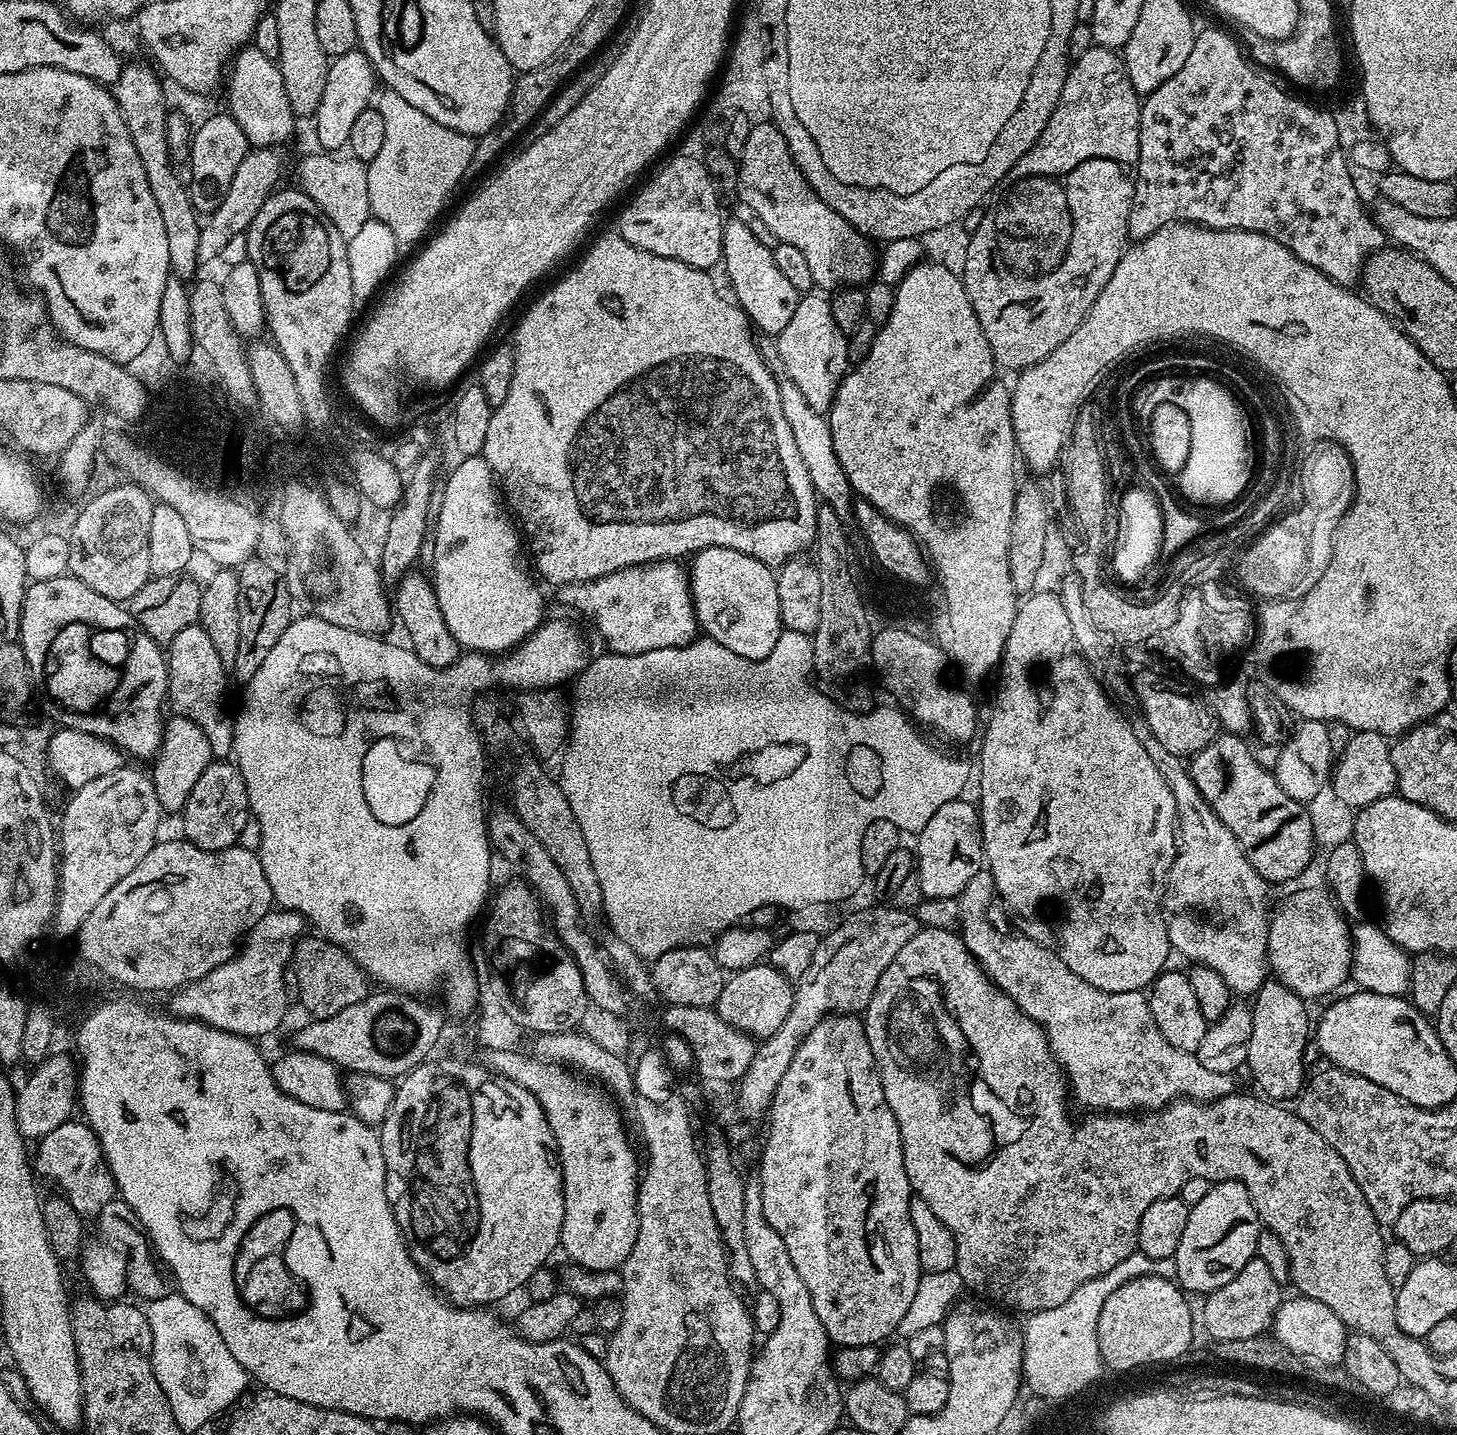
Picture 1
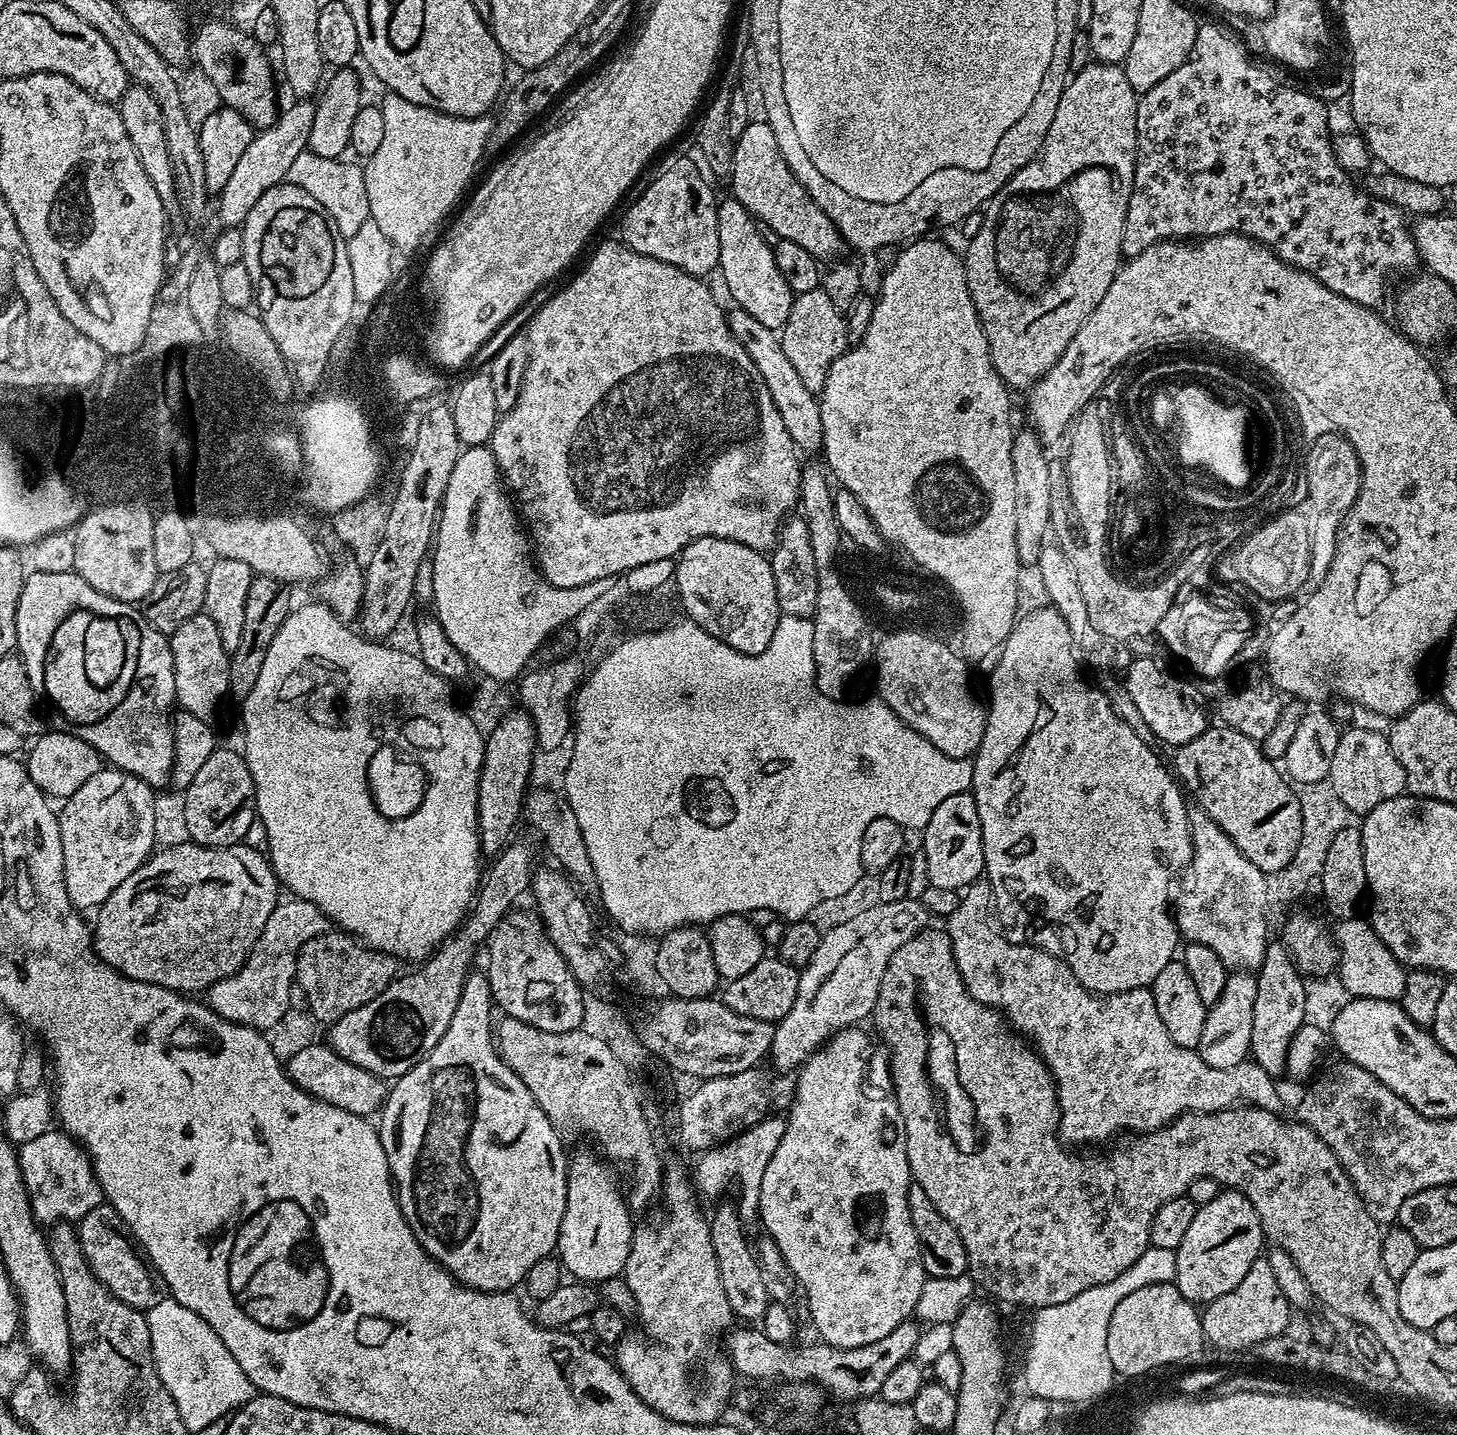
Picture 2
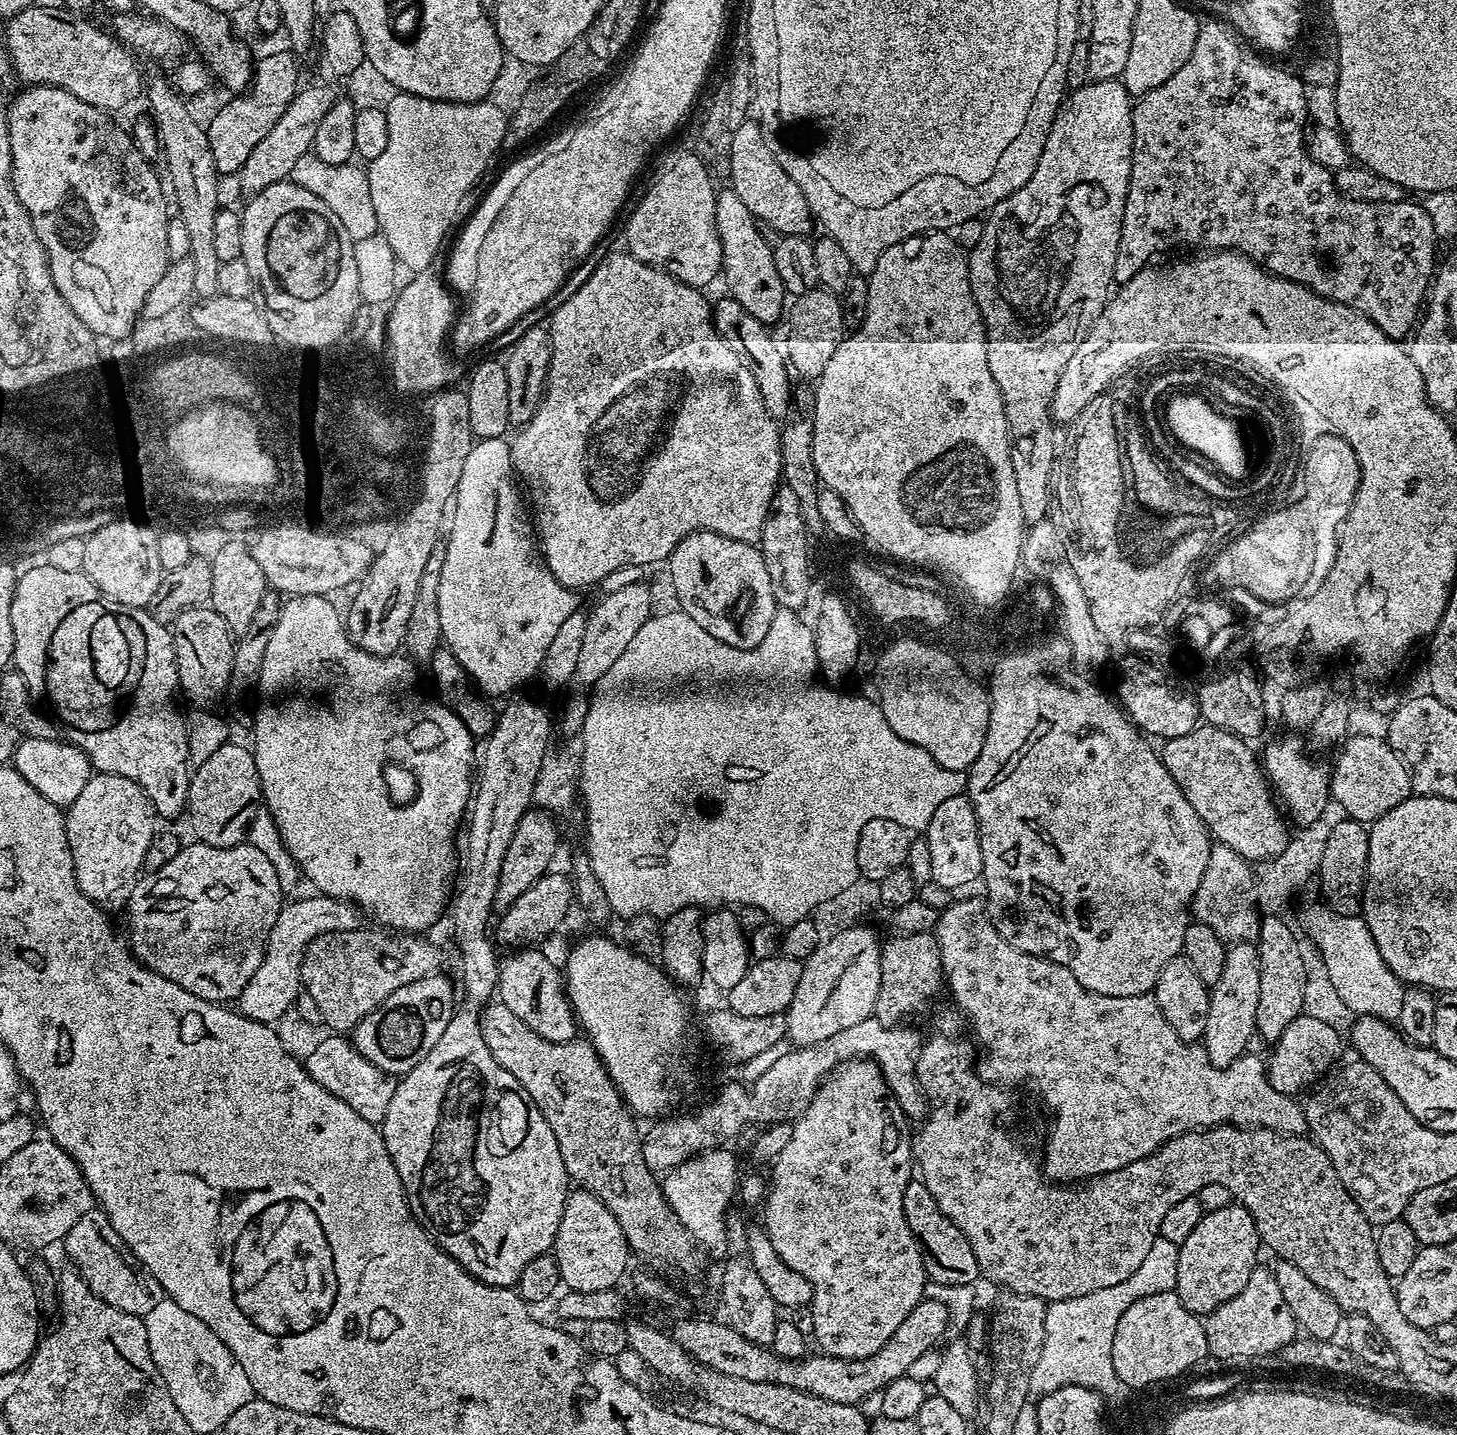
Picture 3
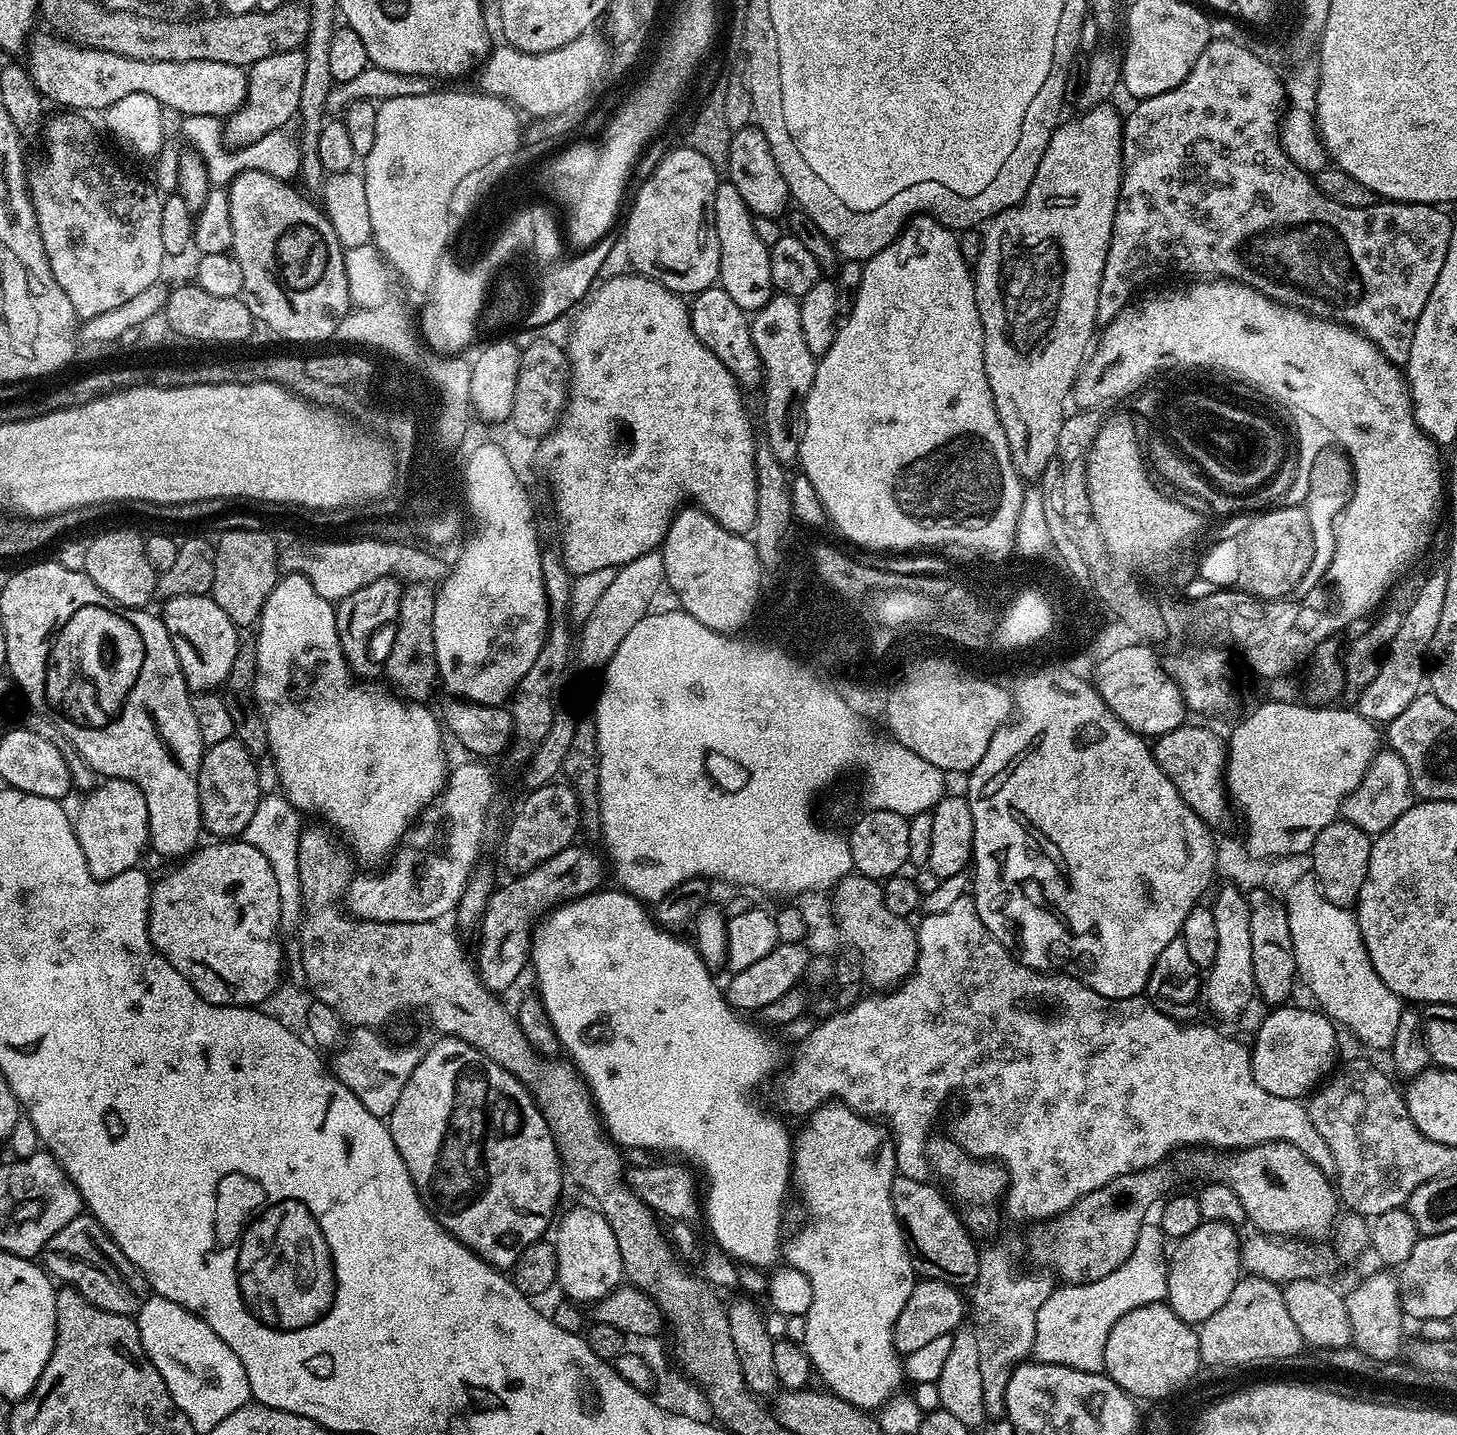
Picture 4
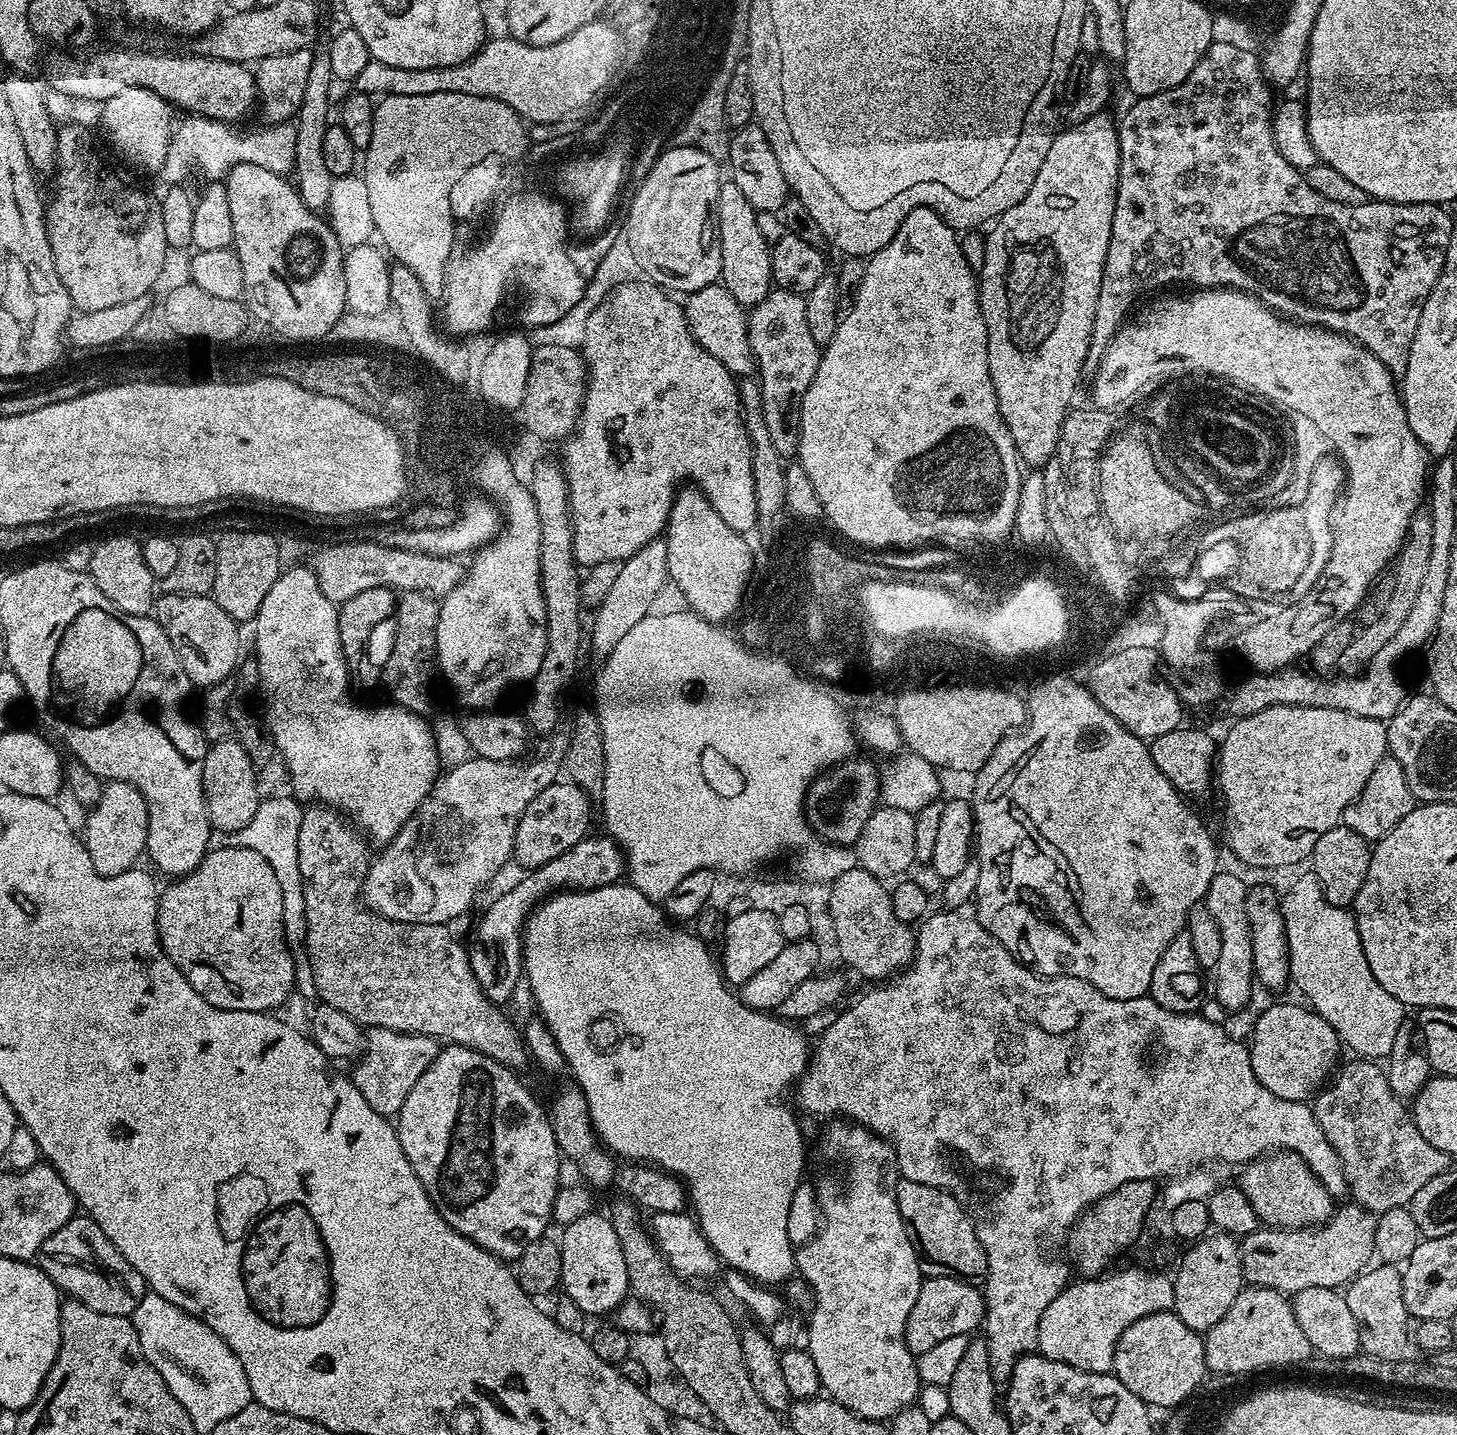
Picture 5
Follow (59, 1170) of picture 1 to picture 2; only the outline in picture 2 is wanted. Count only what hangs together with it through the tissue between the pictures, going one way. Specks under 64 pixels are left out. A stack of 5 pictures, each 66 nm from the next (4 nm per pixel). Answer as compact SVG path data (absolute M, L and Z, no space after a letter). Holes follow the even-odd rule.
M49 1130L31 1142L19 1145L20 1169L28 1198L32 1201L32 1213L41 1225L51 1226L64 1221L79 1222L94 1206L105 1203L106 1197L92 1160L79 1140L63 1130Z

